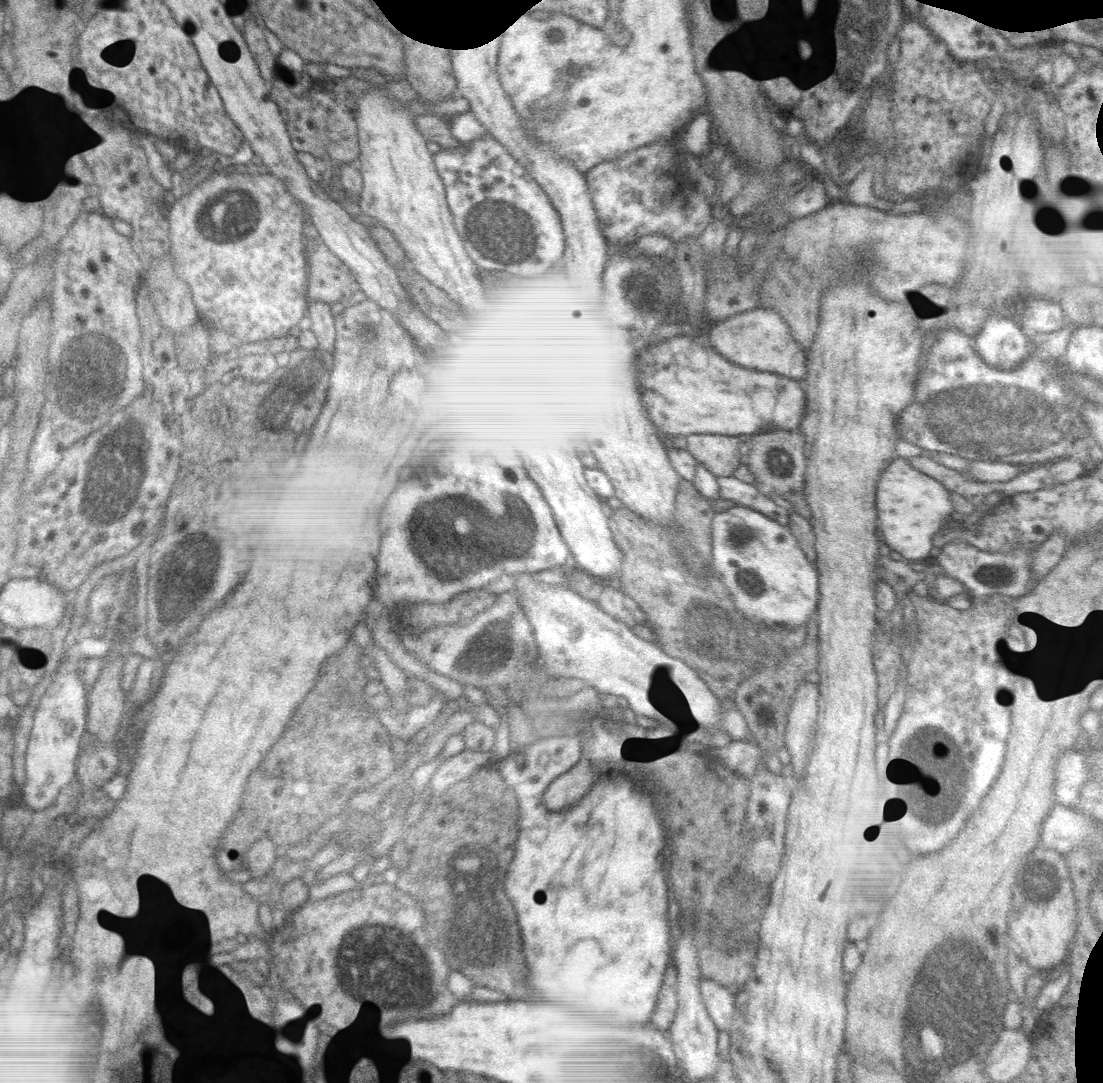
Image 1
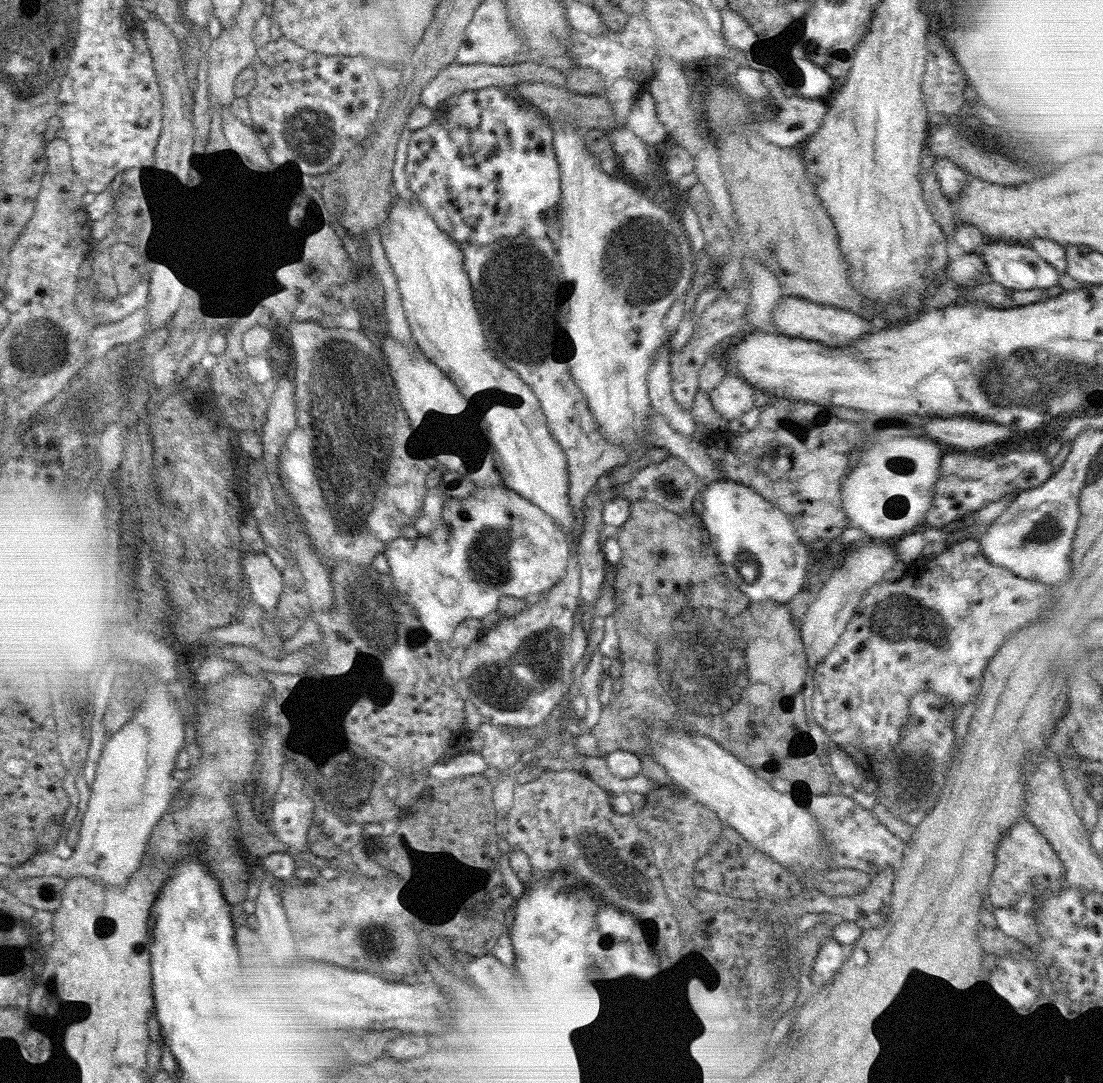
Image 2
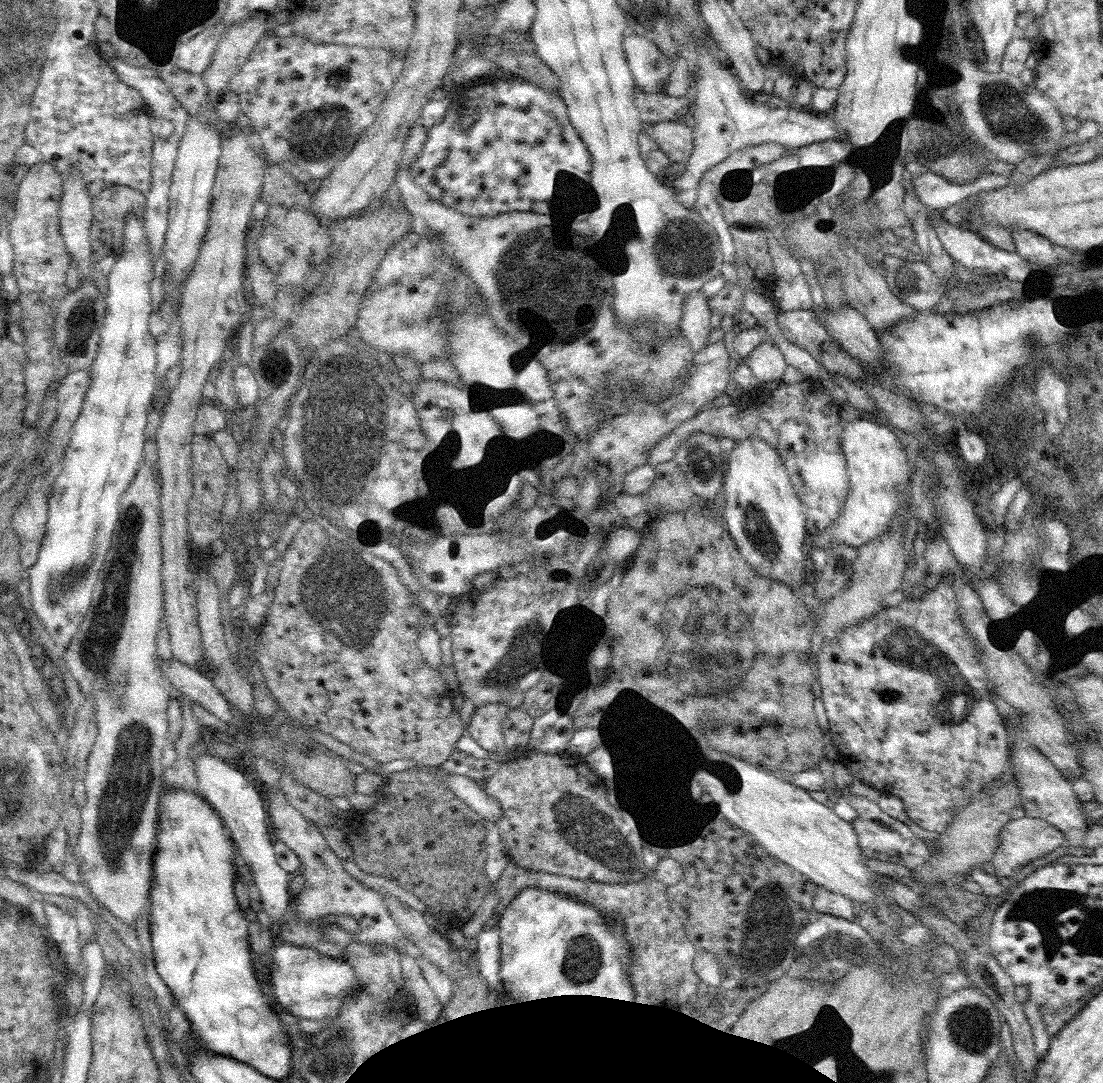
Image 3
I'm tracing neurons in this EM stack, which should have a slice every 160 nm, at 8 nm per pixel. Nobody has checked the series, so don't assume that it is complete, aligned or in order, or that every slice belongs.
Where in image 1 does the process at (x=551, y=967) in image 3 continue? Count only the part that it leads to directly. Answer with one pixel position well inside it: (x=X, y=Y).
(x=591, y=879)

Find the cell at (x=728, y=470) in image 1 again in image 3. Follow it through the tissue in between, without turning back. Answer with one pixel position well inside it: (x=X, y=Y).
(x=767, y=363)

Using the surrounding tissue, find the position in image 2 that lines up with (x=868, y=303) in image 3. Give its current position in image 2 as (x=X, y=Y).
(x=874, y=313)

